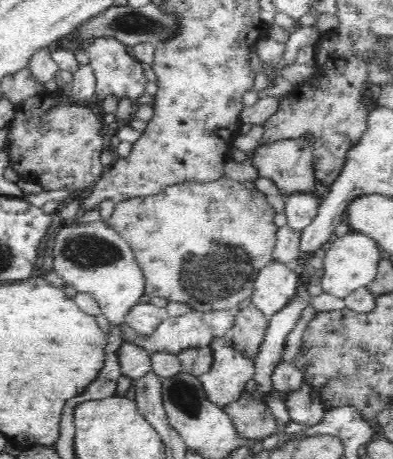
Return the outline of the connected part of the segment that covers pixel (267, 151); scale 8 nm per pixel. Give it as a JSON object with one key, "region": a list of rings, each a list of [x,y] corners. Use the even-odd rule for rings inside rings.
{"region":[[[294,137],[293,139],[277,139],[271,143],[262,142],[250,154],[255,166],[257,166],[258,175],[271,179],[285,197],[285,195],[297,190],[315,191],[312,167],[310,166],[312,150],[313,144],[309,139]]]}

